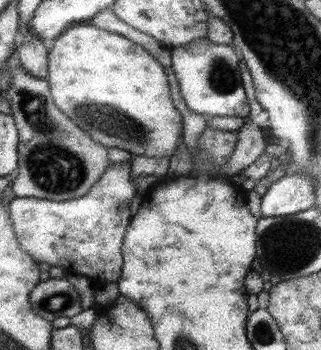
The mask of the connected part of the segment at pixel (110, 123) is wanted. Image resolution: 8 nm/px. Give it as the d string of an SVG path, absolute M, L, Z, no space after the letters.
M77 23L62 32L55 39L55 46L49 50L46 80L57 108L103 146L120 148L133 156L171 158L175 152L183 133L183 118L170 97L164 66L128 38L91 24L83 26Z

